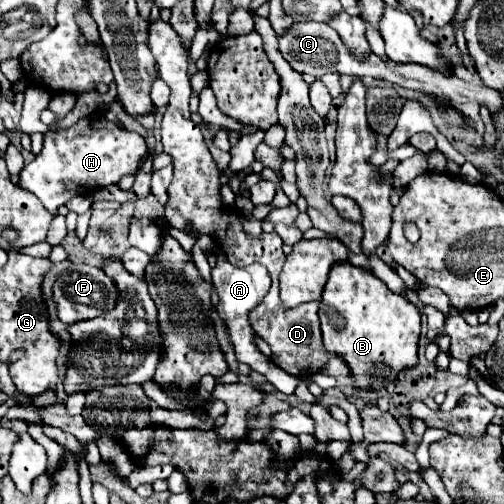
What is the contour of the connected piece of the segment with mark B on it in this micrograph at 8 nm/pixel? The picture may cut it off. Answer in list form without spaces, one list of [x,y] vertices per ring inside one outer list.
[[[337,261],[331,271],[319,305],[323,345],[341,355],[357,379],[357,387],[385,389],[403,369],[417,363],[417,341],[421,317],[413,303],[387,289],[367,267]]]

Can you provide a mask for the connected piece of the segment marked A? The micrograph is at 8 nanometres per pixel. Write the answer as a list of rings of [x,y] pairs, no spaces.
[[[219,249],[217,253],[217,265],[213,267],[211,271],[213,275],[213,285],[217,287],[217,293],[219,293],[219,305],[217,305],[217,311],[219,315],[227,321],[227,327],[231,331],[231,339],[233,339],[233,347],[235,347],[235,355],[237,355],[237,361],[239,363],[247,363],[251,369],[255,369],[257,373],[265,375],[269,383],[275,385],[277,391],[281,393],[287,393],[291,395],[299,383],[297,377],[285,373],[282,369],[279,369],[269,357],[265,357],[253,343],[253,329],[249,325],[249,311],[253,307],[257,307],[261,303],[261,297],[265,297],[265,293],[269,291],[269,285],[271,285],[271,277],[265,267],[259,263],[246,266],[246,268],[233,267],[229,261],[227,261],[227,255],[223,249]]]

